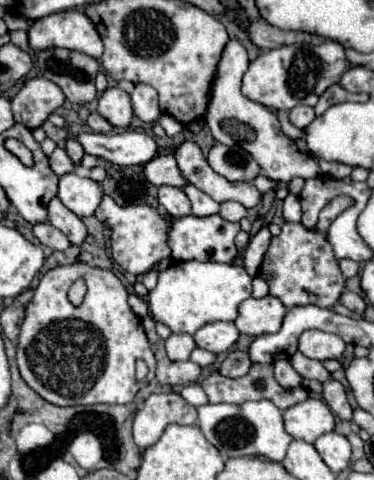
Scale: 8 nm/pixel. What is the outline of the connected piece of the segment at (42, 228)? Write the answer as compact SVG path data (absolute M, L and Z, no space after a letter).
M42 222L34 226L34 236L48 248L52 250L68 250L72 244L68 240L66 234L62 234L60 230L56 230L50 222Z

